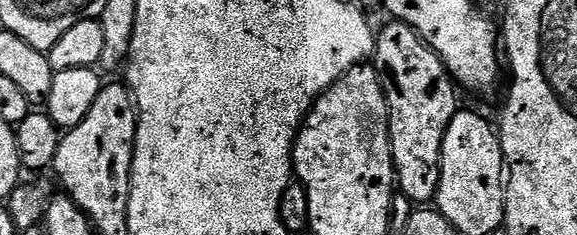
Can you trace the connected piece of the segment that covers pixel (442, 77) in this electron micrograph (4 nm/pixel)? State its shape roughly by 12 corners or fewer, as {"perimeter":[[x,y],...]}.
{"perimeter":[[389,21],[371,56],[389,106],[395,183],[436,200],[459,110],[445,63]]}

